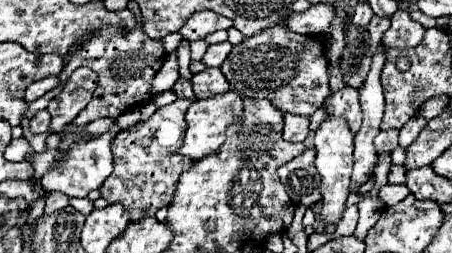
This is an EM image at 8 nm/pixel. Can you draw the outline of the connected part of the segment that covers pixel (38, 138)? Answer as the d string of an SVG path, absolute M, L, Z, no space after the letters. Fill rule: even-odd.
M28 120L22 122L22 128L24 128L24 138L30 142L30 146L34 148L34 152L44 152L46 150L46 138L48 138L48 134L30 134Z

